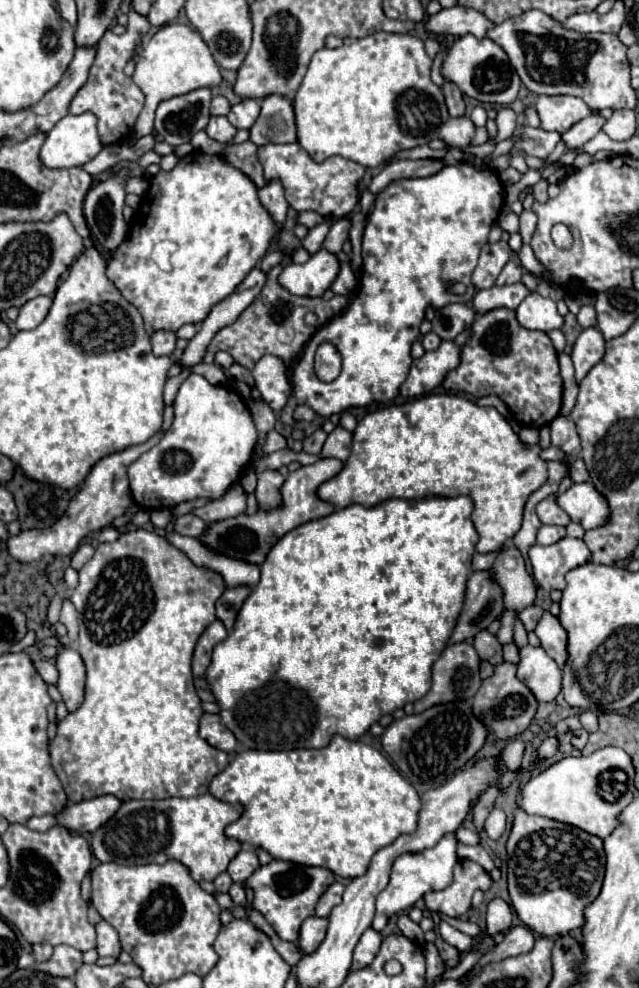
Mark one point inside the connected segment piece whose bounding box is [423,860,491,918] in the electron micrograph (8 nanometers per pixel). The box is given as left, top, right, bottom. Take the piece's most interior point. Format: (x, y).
(455, 900)

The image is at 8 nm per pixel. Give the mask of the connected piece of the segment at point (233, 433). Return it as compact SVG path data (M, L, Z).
M195 372L181 384L173 406L175 406L173 426L165 432L165 436L157 446L141 454L127 470L129 488L135 504L149 512L155 508L173 508L181 502L195 500L195 498L223 496L225 490L229 490L241 478L243 470L251 462L253 448L257 444L257 428L241 396L225 386L209 384L203 376Z

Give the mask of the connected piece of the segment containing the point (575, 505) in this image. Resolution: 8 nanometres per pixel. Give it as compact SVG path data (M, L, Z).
M591 482L573 484L557 500L559 506L571 516L571 520L581 524L585 530L593 530L609 522L609 502L601 492L597 492Z

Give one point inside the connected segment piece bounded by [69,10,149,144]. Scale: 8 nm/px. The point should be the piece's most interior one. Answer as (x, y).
(116, 101)

